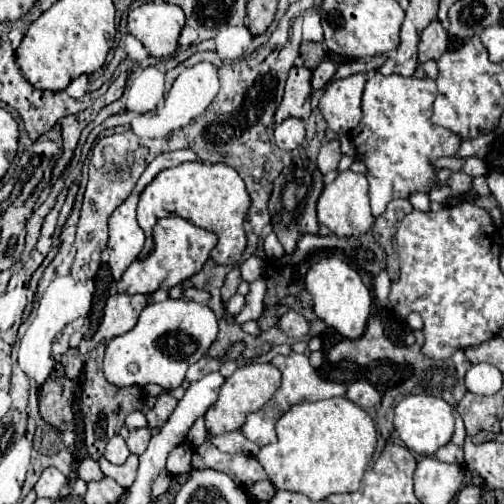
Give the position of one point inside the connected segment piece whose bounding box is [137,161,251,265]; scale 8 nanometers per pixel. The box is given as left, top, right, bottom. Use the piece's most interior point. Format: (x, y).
(212, 196)

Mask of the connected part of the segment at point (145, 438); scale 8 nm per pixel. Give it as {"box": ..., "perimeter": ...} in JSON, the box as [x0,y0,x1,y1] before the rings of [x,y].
{"box":[126,427,151,455],"perimeter":[[[145,427],[145,429],[137,429],[137,431],[131,431],[131,435],[129,435],[126,440],[130,453],[141,455],[141,453],[147,449],[149,439],[151,439],[149,427]]]}

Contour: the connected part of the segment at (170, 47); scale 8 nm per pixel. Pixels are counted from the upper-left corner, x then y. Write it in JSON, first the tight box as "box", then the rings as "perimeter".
{"box":[129,3,185,59],"perimeter":[[[143,3],[129,13],[129,33],[143,43],[149,55],[163,59],[175,53],[179,33],[185,25],[185,13],[171,3]]]}

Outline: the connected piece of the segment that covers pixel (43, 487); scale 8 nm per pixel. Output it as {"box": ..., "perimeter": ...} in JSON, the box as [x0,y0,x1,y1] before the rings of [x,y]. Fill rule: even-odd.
{"box":[35,467,67,499],"perimeter":[[[47,467],[41,473],[41,477],[39,477],[37,485],[35,485],[37,497],[51,497],[51,499],[55,499],[59,495],[59,489],[65,485],[65,481],[67,481],[67,477],[59,469]]]}

